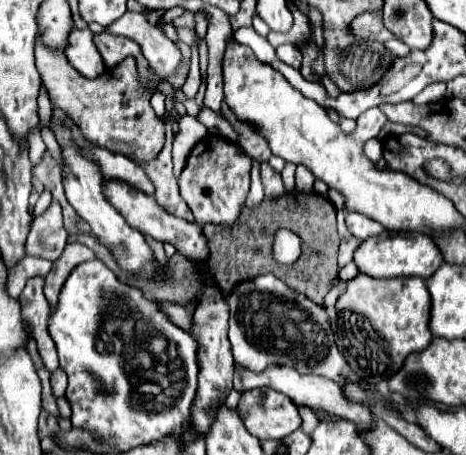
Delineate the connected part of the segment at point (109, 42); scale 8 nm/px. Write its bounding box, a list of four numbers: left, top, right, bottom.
[94,33,146,77]

